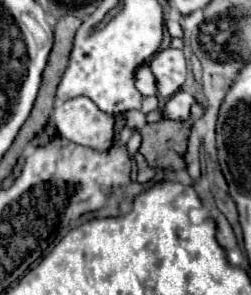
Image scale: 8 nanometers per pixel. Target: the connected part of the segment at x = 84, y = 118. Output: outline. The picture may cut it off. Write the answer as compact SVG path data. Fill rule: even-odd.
M73 97L53 109L57 131L73 141L93 149L105 149L111 141L111 117L101 113L89 97Z

